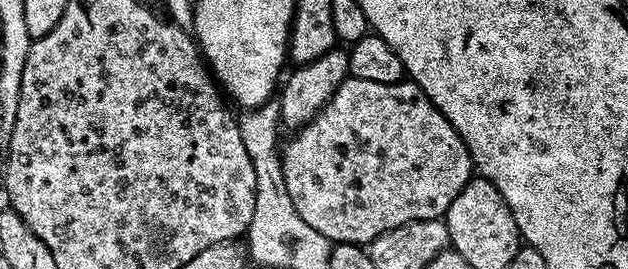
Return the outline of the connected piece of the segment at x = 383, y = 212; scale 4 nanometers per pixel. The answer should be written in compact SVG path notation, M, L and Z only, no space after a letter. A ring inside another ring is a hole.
M347 76L346 80L340 83L338 90L330 96L327 105L295 133L298 134L287 145L285 142L280 149L282 174L284 183L288 187L288 195L292 195L292 203L296 207L300 219L304 219L304 223L308 223L308 227L316 227L316 231L320 231L320 235L324 235L332 243L366 247L380 235L384 235L396 227L404 227L404 223L437 221L445 218L456 195L460 195L460 191L464 191L464 187L472 180L472 162L468 147L462 142L460 135L452 127L452 123L448 123L446 116L430 102L428 95L424 95L421 87L409 79L403 79L396 83L368 83L368 79Z

